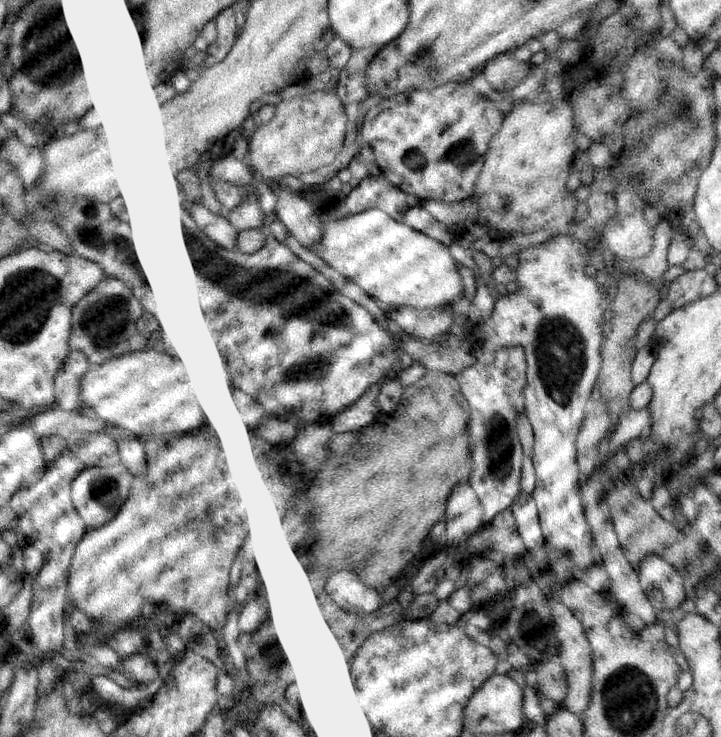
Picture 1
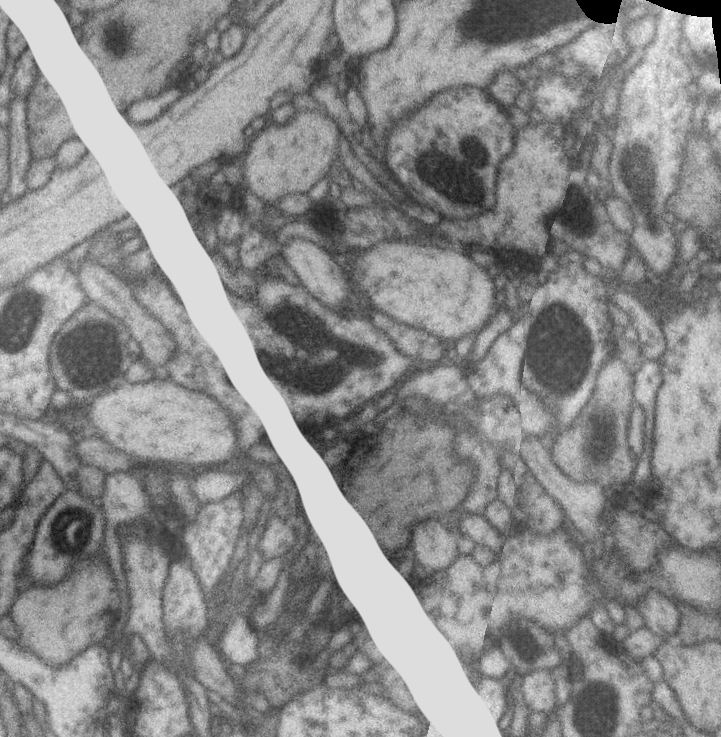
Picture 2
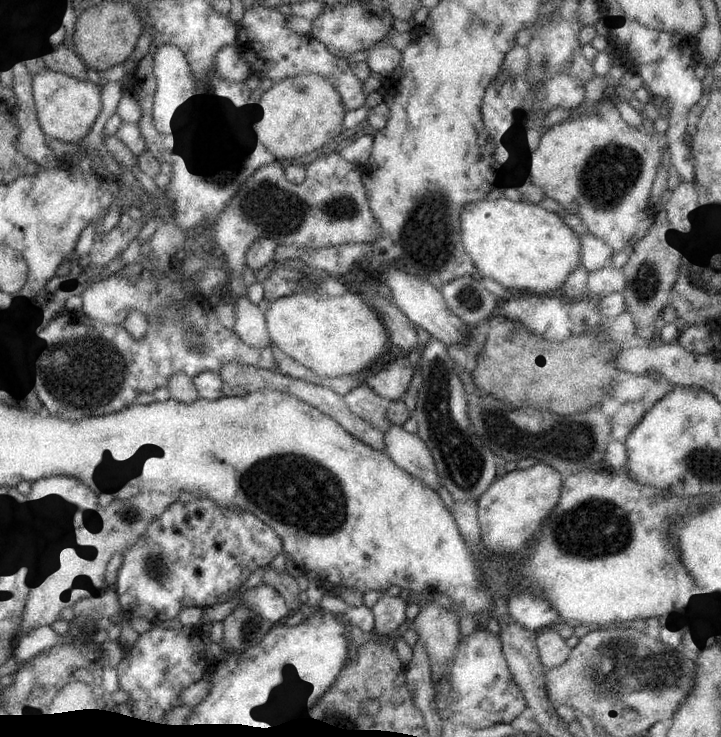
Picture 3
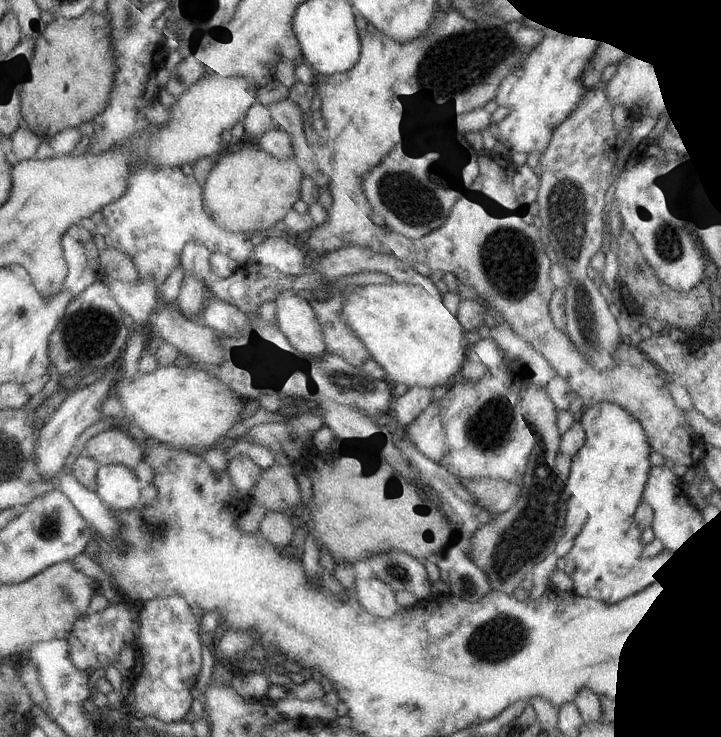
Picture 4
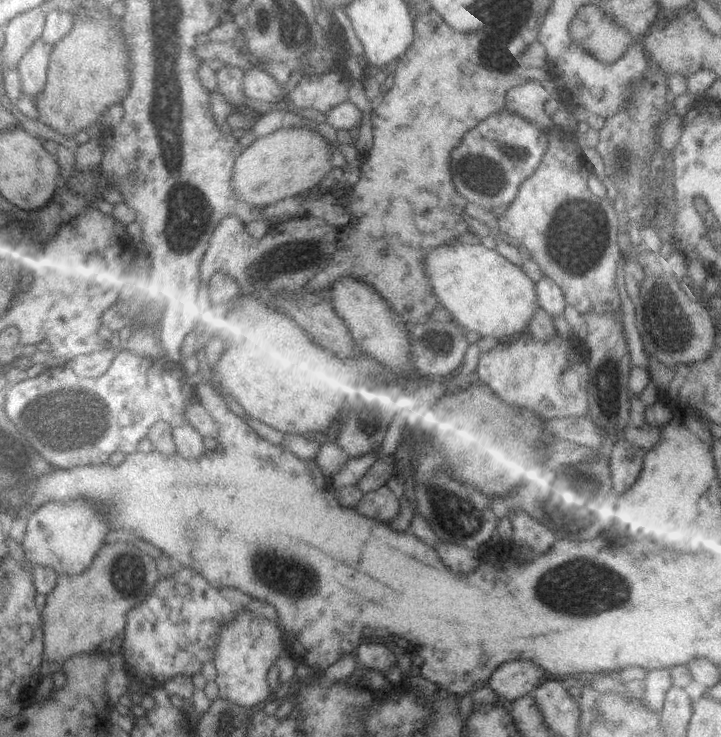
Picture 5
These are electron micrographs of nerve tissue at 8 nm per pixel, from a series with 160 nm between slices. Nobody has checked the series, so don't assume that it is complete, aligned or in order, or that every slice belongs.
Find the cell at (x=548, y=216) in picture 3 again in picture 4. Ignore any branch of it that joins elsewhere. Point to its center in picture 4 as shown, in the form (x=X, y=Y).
(x=416, y=340)

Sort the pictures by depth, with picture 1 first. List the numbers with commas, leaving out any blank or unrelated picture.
1, 2, 4, 5, 3

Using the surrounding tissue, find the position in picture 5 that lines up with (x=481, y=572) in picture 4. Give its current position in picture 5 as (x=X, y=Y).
(x=547, y=519)

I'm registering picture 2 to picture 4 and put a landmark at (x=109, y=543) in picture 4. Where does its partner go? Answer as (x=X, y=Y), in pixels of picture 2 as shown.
(x=130, y=559)

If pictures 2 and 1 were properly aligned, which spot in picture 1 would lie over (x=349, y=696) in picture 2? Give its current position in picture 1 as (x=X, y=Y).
(x=428, y=637)

